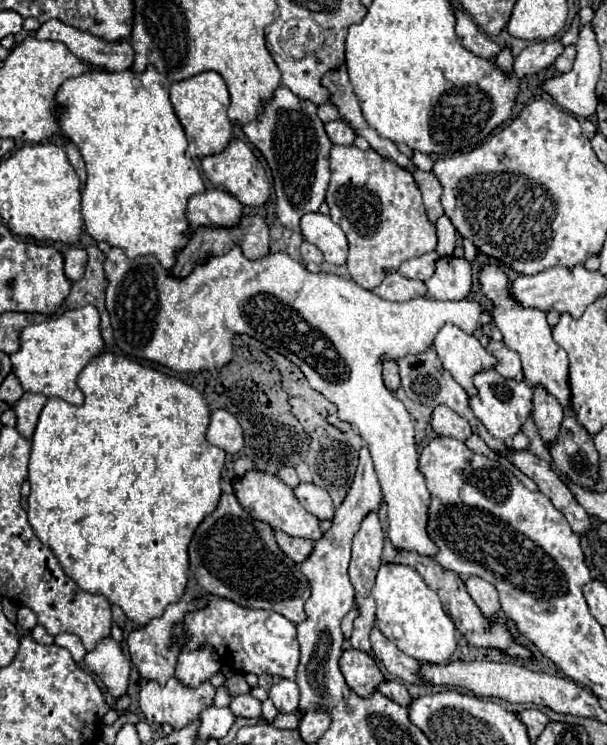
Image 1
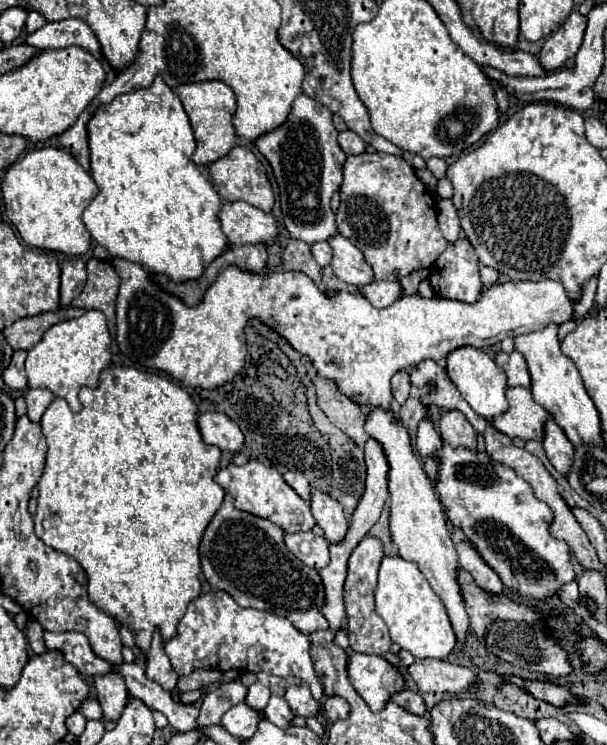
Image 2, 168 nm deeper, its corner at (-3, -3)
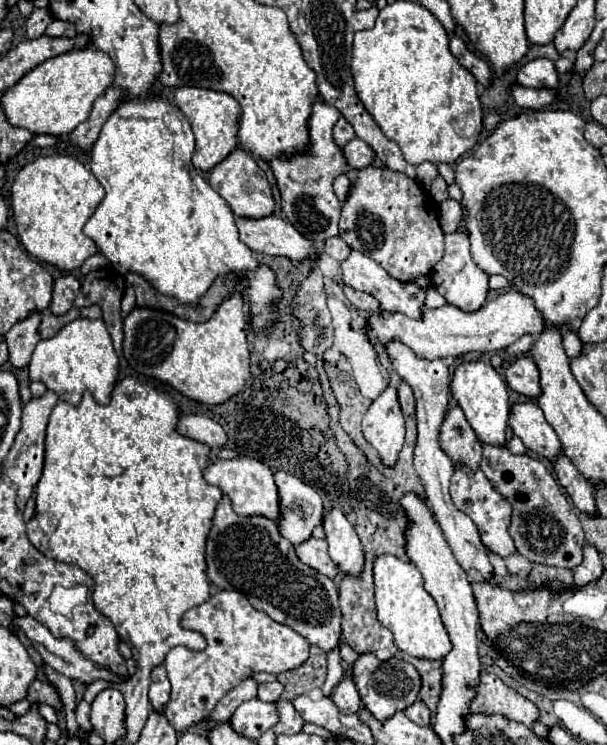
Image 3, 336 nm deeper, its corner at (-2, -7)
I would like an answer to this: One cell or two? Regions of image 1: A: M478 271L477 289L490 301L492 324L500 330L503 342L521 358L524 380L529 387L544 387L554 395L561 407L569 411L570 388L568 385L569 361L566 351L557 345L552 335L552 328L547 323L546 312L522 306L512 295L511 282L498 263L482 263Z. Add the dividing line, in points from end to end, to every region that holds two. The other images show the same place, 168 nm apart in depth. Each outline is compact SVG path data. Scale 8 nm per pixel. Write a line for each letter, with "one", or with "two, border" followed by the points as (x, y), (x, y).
A: one

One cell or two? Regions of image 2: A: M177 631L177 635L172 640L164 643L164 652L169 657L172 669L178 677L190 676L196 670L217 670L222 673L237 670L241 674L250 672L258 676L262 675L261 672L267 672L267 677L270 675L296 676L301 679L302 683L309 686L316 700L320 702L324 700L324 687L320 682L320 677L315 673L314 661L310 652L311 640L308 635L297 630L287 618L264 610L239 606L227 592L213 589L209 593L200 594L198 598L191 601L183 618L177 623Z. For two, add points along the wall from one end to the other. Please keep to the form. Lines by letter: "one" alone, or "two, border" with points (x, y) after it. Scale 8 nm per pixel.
A: one

